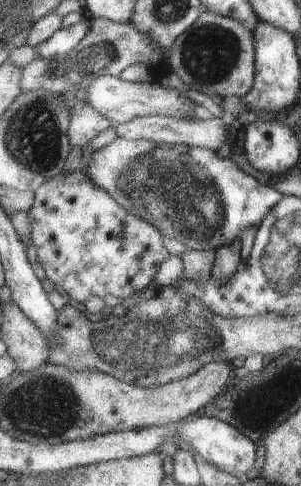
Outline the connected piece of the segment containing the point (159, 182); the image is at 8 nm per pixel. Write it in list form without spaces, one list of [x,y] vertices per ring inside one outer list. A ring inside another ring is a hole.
[[[117,138],[99,150],[93,149],[85,173],[93,185],[110,193],[119,205],[135,217],[145,221],[151,219],[160,232],[182,241],[189,249],[217,250],[219,246],[239,239],[247,227],[258,227],[266,213],[285,196],[269,185],[257,183],[251,175],[243,173],[229,157],[221,159],[215,152],[209,148],[157,143],[145,138]]]

